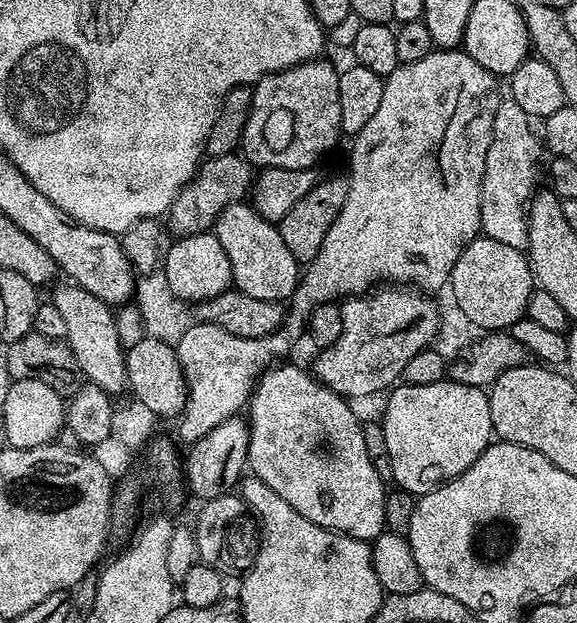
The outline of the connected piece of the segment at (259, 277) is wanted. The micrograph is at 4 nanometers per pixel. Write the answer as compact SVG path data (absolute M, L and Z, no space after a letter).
M248 202L228 204L216 219L214 234L230 258L230 270L235 291L250 294L250 298L287 301L300 283L302 268L290 254L286 242L282 242L279 227L273 221L262 218Z

